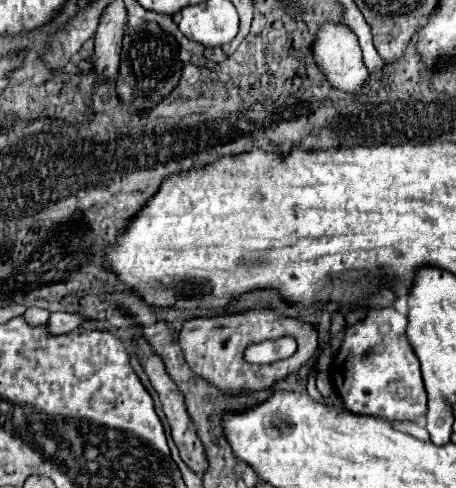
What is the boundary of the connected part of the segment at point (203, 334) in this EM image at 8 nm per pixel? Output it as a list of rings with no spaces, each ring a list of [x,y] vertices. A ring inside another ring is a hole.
[[[249,310],[235,316],[187,320],[179,334],[179,344],[185,352],[185,360],[189,362],[195,374],[207,378],[221,390],[241,392],[241,390],[263,390],[271,386],[275,380],[281,380],[287,374],[299,370],[299,366],[305,364],[317,350],[317,332],[309,324],[303,324],[301,320],[279,316],[275,310]],[[281,336],[293,336],[297,340],[297,352],[291,358],[263,366],[247,364],[243,360],[243,350],[249,344],[275,340]]]

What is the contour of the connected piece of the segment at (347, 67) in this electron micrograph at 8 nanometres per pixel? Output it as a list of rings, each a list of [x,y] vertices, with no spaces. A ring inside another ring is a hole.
[[[327,24],[327,26],[323,26],[323,30],[319,30],[319,36],[313,44],[313,56],[315,56],[317,64],[323,68],[323,74],[327,76],[327,80],[339,90],[359,92],[359,88],[365,84],[365,80],[369,76],[369,70],[363,64],[357,36],[351,32],[351,28],[347,28],[343,24]]]

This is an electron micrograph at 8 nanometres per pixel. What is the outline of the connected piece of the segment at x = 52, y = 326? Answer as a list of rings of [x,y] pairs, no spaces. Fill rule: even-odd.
[[[55,312],[55,314],[49,316],[47,332],[51,336],[61,336],[61,334],[69,334],[71,330],[79,328],[81,324],[83,324],[81,316],[71,316],[71,314],[65,314],[65,312]]]

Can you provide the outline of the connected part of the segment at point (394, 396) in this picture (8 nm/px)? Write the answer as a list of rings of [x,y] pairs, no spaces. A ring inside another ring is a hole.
[[[373,308],[353,326],[345,328],[341,348],[333,360],[333,382],[339,398],[355,414],[381,416],[389,422],[415,420],[427,412],[427,392],[419,360],[405,336],[407,318],[395,308]]]

